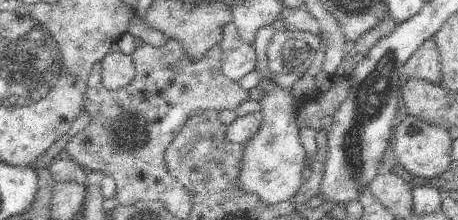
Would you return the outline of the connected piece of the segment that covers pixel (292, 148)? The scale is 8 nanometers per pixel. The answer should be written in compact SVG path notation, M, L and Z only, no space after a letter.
M271 79L261 81L266 94L259 101L263 114L260 130L247 143L238 148L235 156L235 166L240 168L240 191L258 194L263 204L276 204L292 198L302 186L302 170L305 166L305 151L298 135L297 118L292 116L292 95L284 94L288 89L271 85Z

